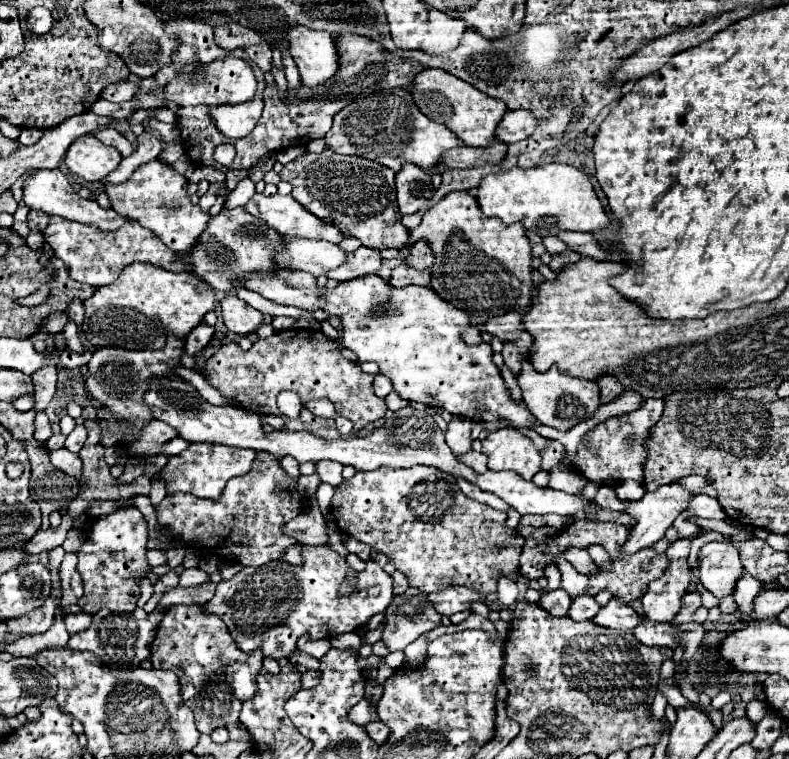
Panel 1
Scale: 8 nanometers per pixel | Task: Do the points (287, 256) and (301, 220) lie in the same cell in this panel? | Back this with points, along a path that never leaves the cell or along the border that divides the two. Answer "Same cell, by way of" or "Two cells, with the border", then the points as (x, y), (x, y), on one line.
Two cells, with the border (285, 238), (319, 239), (324, 241), (330, 241), (330, 243), (338, 244)

